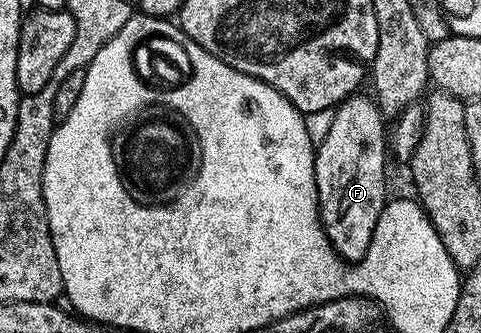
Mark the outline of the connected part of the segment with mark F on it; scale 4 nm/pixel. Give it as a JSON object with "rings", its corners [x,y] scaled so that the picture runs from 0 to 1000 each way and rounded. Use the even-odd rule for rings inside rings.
{"rings":[[[736,285],[701,318],[688,393],[657,438],[655,550],[667,676],[692,751],[715,784],[753,784],[778,745],[775,709],[800,628],[802,354],[773,288]]]}

